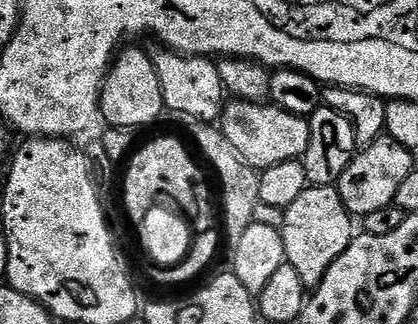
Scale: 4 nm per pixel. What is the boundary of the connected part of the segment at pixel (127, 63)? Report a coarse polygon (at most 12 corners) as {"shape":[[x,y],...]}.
{"shape":[[126,48],[104,77],[98,112],[116,128],[165,115],[153,57]]}

